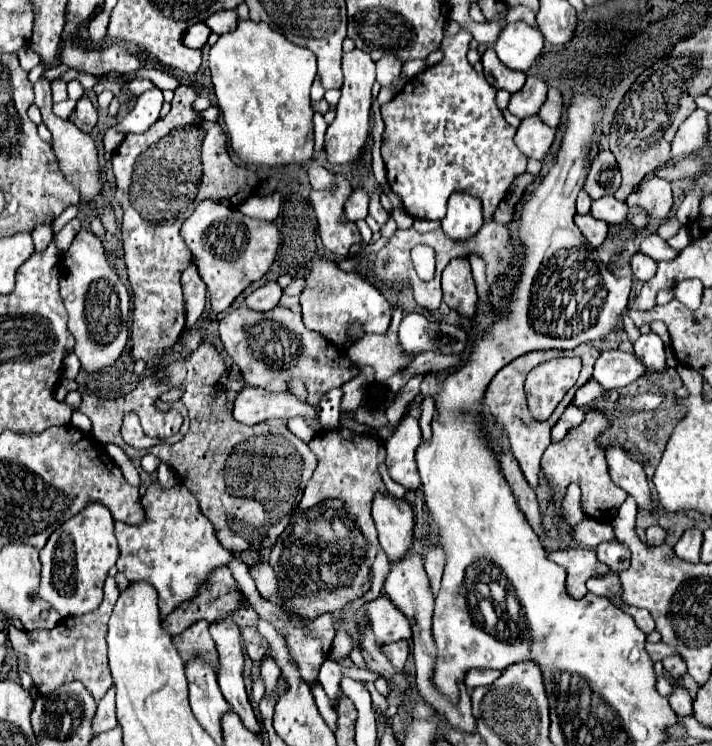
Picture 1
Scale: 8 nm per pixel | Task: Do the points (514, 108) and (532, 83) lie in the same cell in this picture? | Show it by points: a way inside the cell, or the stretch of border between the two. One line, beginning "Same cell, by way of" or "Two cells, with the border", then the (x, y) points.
Same cell, by way of (530, 101)

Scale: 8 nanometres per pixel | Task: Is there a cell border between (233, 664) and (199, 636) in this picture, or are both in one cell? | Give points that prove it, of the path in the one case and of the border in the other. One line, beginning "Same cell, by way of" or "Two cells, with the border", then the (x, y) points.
Two cells, with the border (210, 623), (209, 632), (211, 638), (213, 638), (213, 640), (215, 641), (218, 656), (218, 670), (216, 671)

